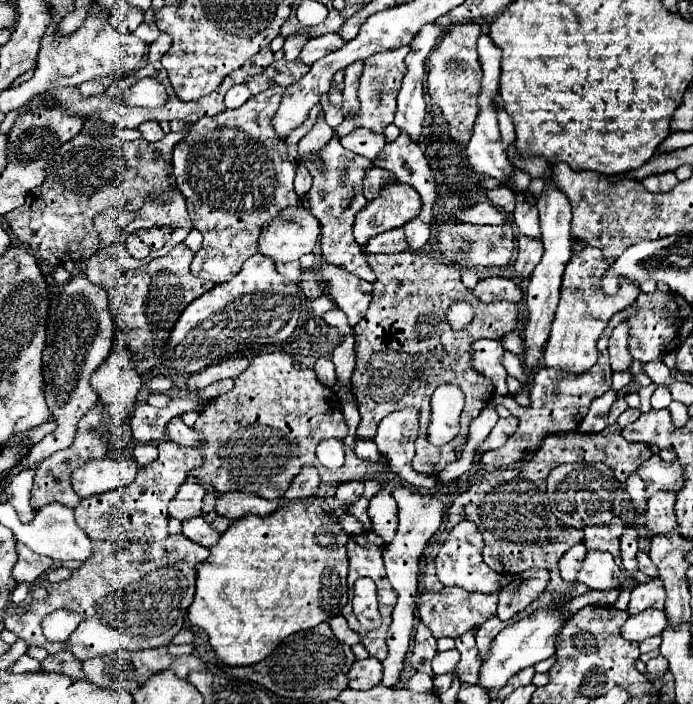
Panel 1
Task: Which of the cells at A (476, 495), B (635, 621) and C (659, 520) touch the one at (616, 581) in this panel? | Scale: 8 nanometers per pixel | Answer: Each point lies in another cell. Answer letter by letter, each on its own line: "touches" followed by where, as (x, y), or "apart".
A: touches (583, 583)
B: apart
C: apart

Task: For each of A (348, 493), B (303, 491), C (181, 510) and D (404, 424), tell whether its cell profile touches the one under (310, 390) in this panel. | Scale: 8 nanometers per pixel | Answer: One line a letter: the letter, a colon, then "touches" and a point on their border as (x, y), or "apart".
A: touches (348, 480)
B: touches (299, 472)
C: touches (200, 481)
D: touches (387, 465)

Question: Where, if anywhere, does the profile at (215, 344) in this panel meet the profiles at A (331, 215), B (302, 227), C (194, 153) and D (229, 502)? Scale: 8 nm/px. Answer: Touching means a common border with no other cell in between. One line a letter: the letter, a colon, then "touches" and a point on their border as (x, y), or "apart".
A: apart
B: touches (267, 256)
C: touches (239, 270)
D: apart

